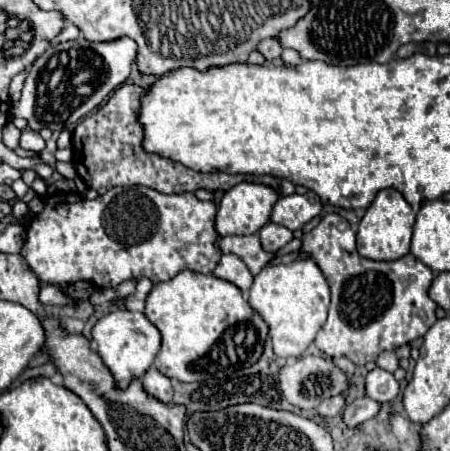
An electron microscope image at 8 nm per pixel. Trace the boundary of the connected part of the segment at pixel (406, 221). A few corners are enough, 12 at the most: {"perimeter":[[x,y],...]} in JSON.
{"perimeter":[[380,190],[356,232],[358,254],[398,260],[410,252],[416,212]]}

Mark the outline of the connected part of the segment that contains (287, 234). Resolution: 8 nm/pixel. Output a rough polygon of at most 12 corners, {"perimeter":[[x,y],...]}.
{"perimeter":[[268,222],[260,232],[266,252],[276,252],[292,240],[292,232]]}

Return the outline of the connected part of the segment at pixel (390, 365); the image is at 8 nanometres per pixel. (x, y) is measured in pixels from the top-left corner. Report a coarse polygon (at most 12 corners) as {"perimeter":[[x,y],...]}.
{"perimeter":[[382,352],[376,366],[394,372],[398,358],[394,352]]}

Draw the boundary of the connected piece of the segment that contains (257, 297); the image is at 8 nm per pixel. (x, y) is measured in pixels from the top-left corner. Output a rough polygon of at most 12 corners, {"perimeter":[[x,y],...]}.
{"perimeter":[[312,260],[264,268],[248,304],[274,354],[298,358],[326,322]]}

